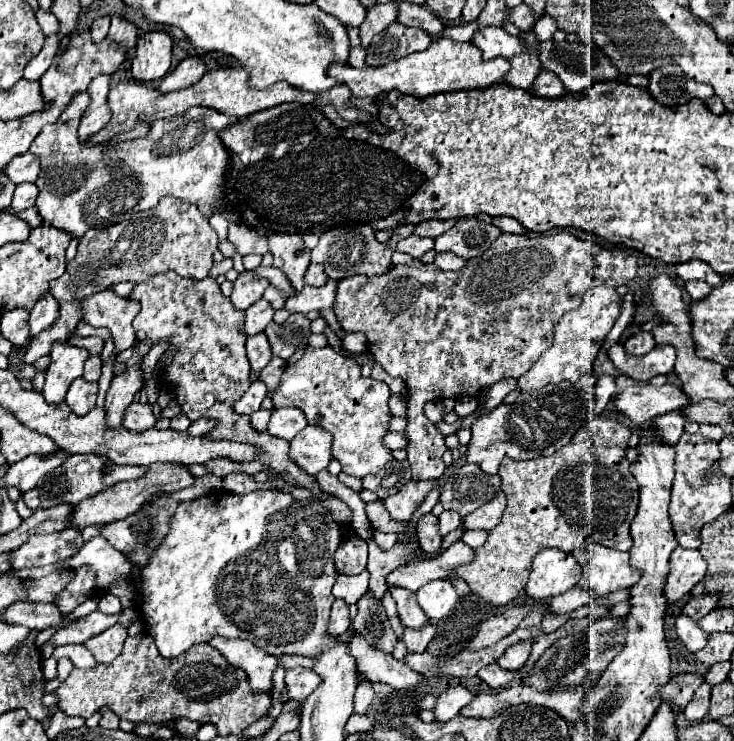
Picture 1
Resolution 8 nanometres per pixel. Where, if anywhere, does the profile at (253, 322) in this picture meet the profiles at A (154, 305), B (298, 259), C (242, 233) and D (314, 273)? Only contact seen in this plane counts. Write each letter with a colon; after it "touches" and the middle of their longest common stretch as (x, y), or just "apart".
A: touches (243, 324)
B: apart
C: apart
D: apart

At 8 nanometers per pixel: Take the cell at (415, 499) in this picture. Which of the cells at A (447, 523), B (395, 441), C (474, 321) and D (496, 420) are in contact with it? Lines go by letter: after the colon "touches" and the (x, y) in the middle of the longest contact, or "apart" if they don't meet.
A: apart
B: apart
C: touches (422, 480)
D: apart

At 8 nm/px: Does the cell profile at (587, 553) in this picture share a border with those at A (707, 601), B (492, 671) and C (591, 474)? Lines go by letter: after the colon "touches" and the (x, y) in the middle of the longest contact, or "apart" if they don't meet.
A: apart
B: apart
C: touches (601, 543)

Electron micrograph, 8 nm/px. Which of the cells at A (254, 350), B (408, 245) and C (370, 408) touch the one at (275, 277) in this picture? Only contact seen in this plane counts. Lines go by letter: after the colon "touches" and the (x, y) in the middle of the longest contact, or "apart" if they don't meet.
A: apart
B: apart
C: apart

